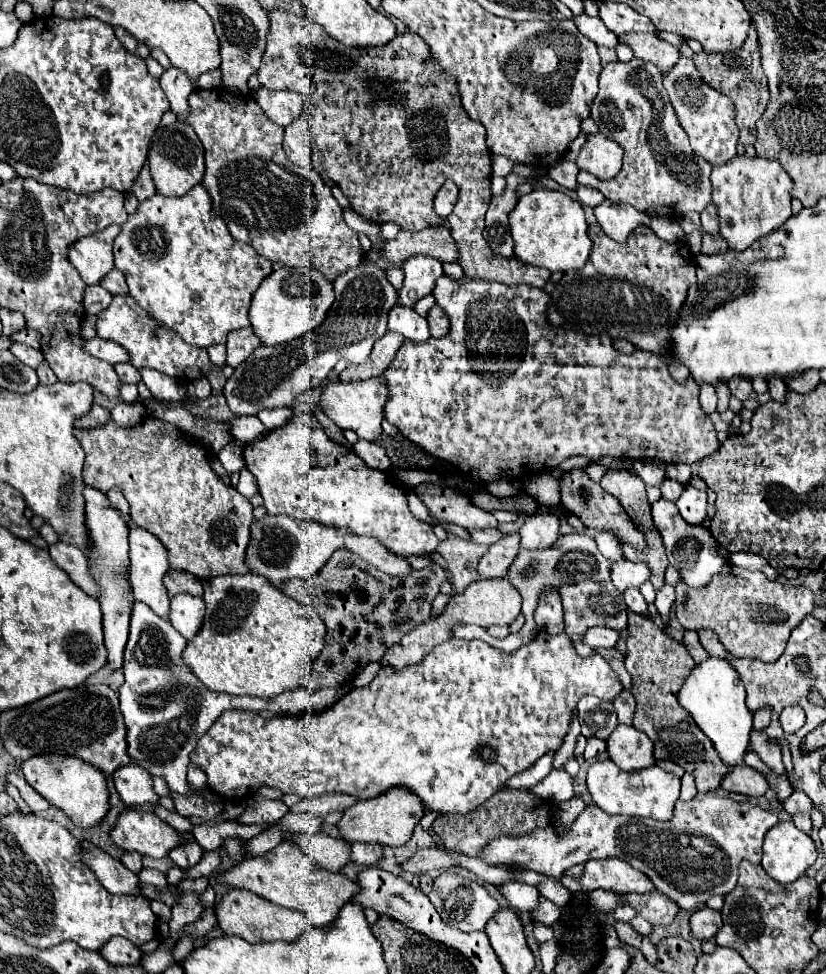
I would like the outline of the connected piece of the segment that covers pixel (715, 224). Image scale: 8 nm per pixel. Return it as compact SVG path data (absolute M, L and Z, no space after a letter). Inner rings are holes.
M709 204L701 212L701 228L703 228L703 232L711 232L711 234L719 232L719 216L717 216L715 204Z

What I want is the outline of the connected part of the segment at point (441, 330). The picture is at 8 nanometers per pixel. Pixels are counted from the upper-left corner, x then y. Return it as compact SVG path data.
M433 304L433 308L429 308L429 312L427 312L427 320L429 320L429 328L431 328L433 338L441 338L449 332L449 318L441 306Z

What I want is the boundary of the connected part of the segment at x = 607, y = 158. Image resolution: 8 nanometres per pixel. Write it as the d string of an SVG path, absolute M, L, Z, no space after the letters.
M589 134L575 164L599 180L611 180L619 174L623 164L623 150L619 144L605 140L603 134Z

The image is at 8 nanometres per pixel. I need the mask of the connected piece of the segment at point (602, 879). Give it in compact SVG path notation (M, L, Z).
M589 860L577 884L579 888L569 888L569 890L593 892L601 888L601 890L611 890L611 892L645 894L655 888L643 872L631 868L631 864L623 864L621 860Z

